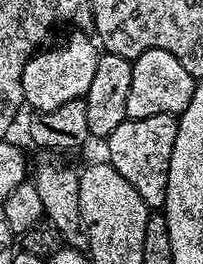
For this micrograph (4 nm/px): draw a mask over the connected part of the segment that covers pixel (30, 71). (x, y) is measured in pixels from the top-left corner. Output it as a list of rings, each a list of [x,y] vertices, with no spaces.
[[[72,33],[61,45],[53,44],[33,53],[22,71],[22,91],[29,110],[37,113],[54,111],[54,107],[62,107],[62,103],[79,101],[88,94],[101,55],[97,42],[91,36],[88,37]]]

